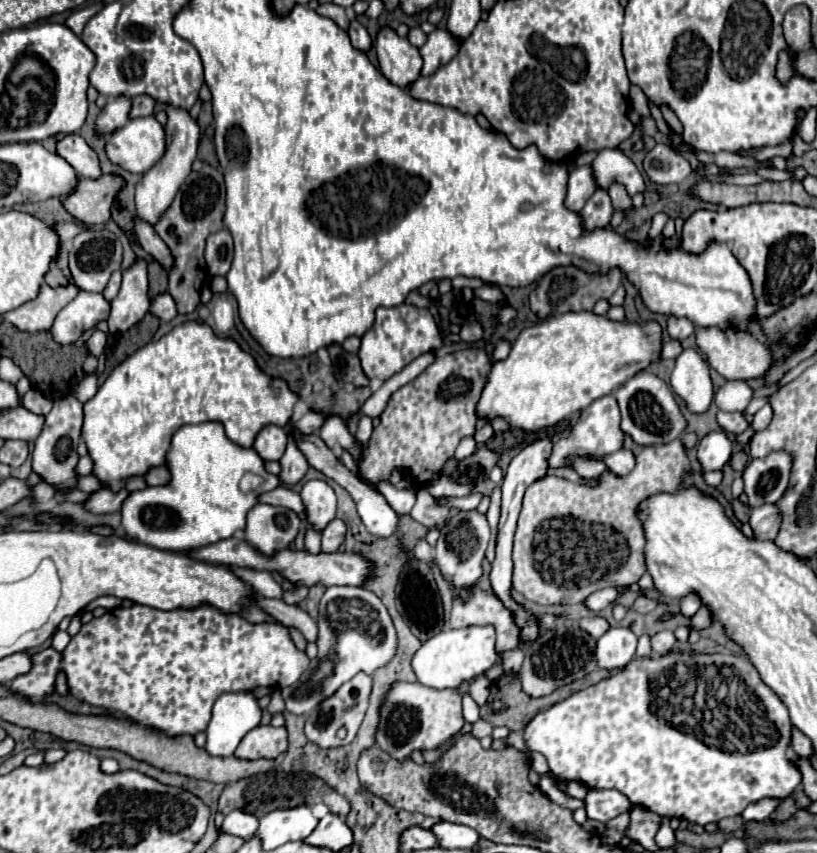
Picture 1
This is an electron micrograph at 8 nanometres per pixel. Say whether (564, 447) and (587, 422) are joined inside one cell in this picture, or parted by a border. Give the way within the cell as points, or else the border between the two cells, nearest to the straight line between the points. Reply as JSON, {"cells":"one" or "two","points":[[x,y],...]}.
{"cells":"one","points":[[580,439]]}

